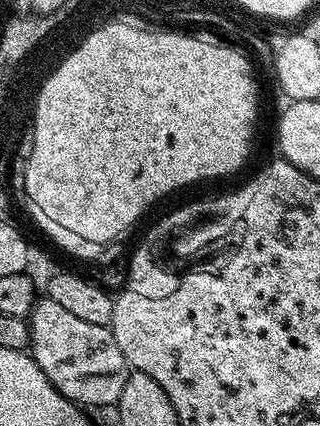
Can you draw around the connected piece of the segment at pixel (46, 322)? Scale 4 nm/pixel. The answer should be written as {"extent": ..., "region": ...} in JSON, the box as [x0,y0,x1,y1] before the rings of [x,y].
{"extent":[28,296,132,407],"region":[[[48,296],[35,300],[28,324],[28,352],[40,367],[40,371],[48,375],[52,387],[60,391],[60,395],[64,395],[79,407],[117,406],[120,391],[124,391],[124,383],[132,370],[124,359],[124,351],[120,351],[120,346],[116,344],[110,328],[79,319],[65,307],[60,307],[60,303],[52,303]]]}

